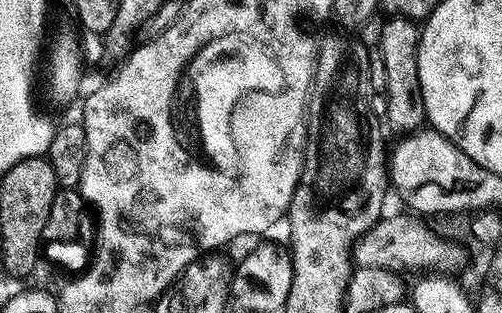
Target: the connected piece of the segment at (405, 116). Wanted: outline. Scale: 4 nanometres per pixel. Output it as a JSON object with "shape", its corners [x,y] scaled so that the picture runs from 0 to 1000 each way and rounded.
{"shape":[[[775,54],[759,86],[759,115],[747,125],[747,147],[755,169],[763,169],[763,211],[771,220],[771,361],[765,390],[793,406],[799,425],[821,425],[849,390],[847,339],[835,272],[835,195],[831,160],[839,128],[833,77],[821,61]]]}

